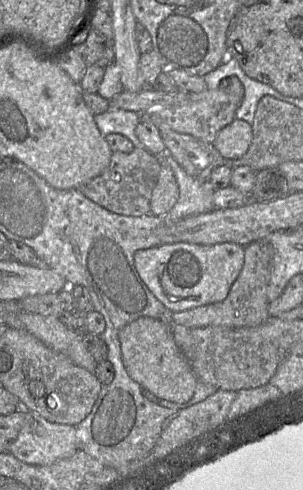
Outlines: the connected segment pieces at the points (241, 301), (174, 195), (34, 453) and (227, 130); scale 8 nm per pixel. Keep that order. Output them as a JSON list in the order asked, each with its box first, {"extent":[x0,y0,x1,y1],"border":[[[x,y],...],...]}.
[{"extent":[172,240,274,328],"border":[[[257,240],[245,246],[244,265],[227,297],[220,302],[198,306],[172,313],[172,324],[186,327],[225,326],[231,328],[253,327],[265,322],[271,315],[267,288],[273,268],[274,248],[266,240]]]},{"extent":[150,163,179,216],"border":[[[167,163],[161,170],[150,199],[150,214],[165,216],[175,205],[179,197],[179,188],[173,171]]]},{"extent":[10,411,78,465],"border":[[[26,411],[25,422],[10,445],[10,453],[30,465],[50,465],[78,450],[76,427],[46,420]]]},{"extent":[212,119,252,160],"border":[[[234,119],[217,133],[212,144],[223,157],[236,160],[248,151],[252,139],[252,125],[245,120]]]}]

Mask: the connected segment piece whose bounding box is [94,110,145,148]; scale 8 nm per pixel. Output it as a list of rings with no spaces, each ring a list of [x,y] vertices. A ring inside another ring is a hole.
[[[108,110],[95,115],[94,121],[103,136],[111,133],[121,134],[127,137],[134,147],[145,147],[135,135],[135,128],[140,122],[139,113],[126,110]]]

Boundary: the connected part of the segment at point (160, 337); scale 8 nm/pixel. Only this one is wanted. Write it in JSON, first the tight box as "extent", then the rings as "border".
{"extent":[119,316,198,403],"border":[[[149,316],[139,317],[119,331],[119,341],[125,369],[142,389],[149,390],[160,399],[176,403],[185,403],[192,398],[198,379],[175,343],[169,324]]]}

